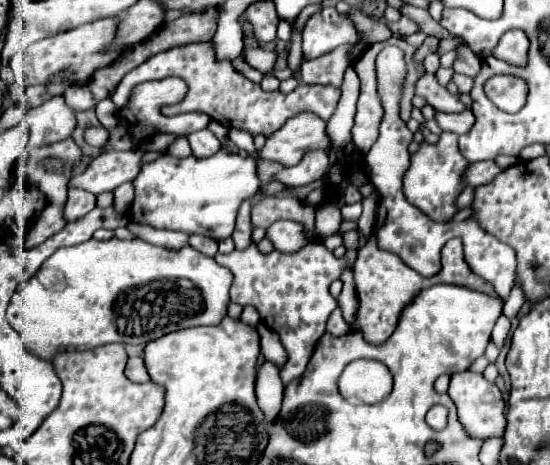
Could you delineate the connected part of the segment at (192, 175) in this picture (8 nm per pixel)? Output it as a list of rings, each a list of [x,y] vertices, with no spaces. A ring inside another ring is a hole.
[[[222,149],[206,159],[158,157],[156,161],[142,165],[134,179],[134,187],[136,197],[126,213],[132,223],[182,231],[188,235],[206,235],[220,241],[232,235],[240,203],[256,195],[260,181],[252,157],[244,159]]]

